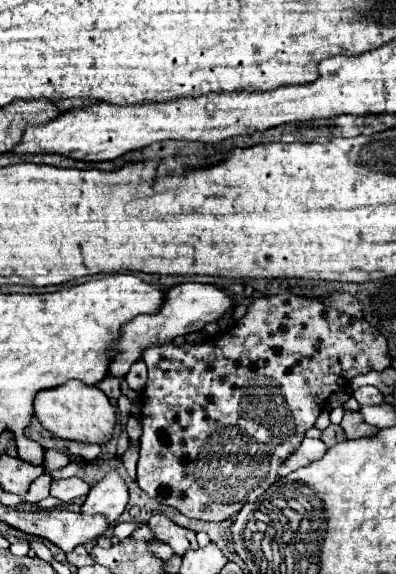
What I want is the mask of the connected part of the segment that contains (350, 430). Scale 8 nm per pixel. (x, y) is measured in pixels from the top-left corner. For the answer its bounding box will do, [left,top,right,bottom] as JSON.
[340,411,377,439]

